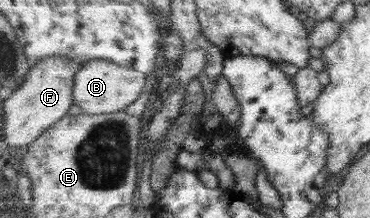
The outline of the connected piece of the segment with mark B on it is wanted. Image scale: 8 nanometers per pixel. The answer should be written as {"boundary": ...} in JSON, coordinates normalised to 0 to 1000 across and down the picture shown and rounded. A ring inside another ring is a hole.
{"boundary":[[[246,271],[203,344],[203,482],[249,528],[308,518],[357,482],[389,427],[395,339],[284,271]]]}

